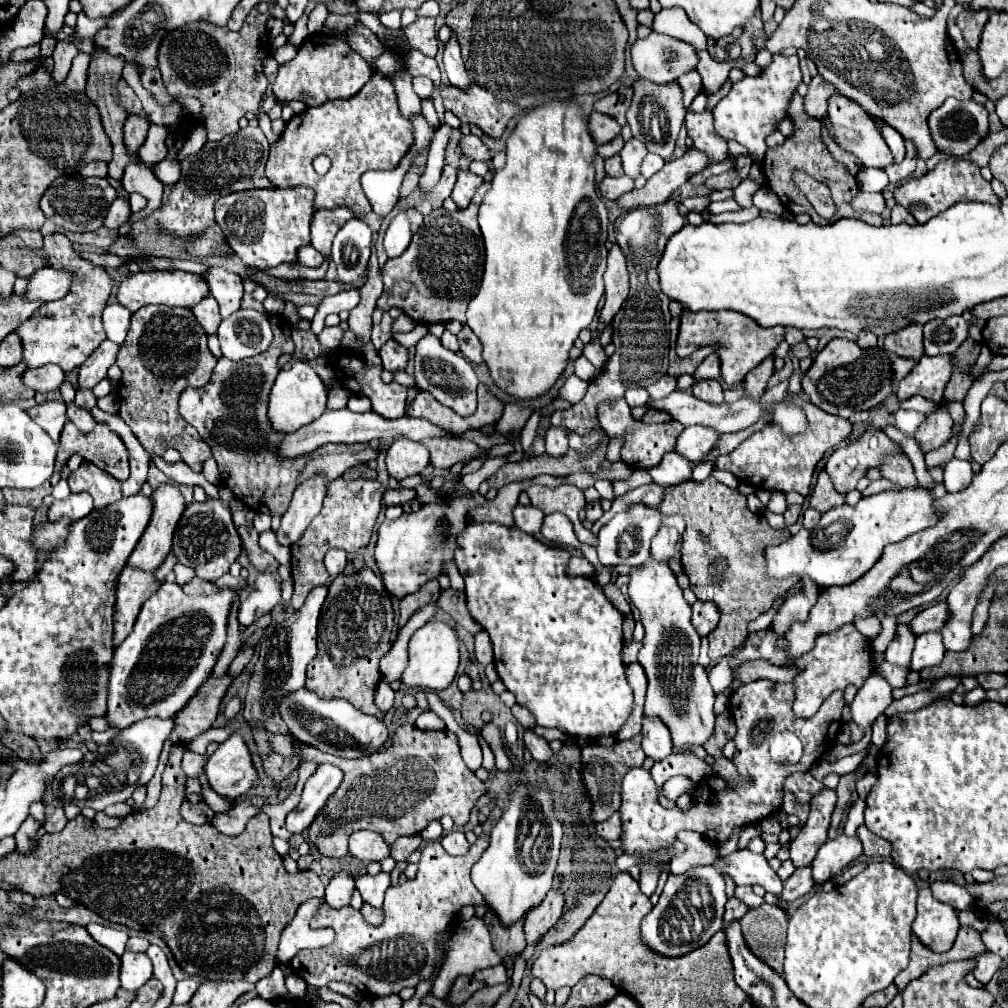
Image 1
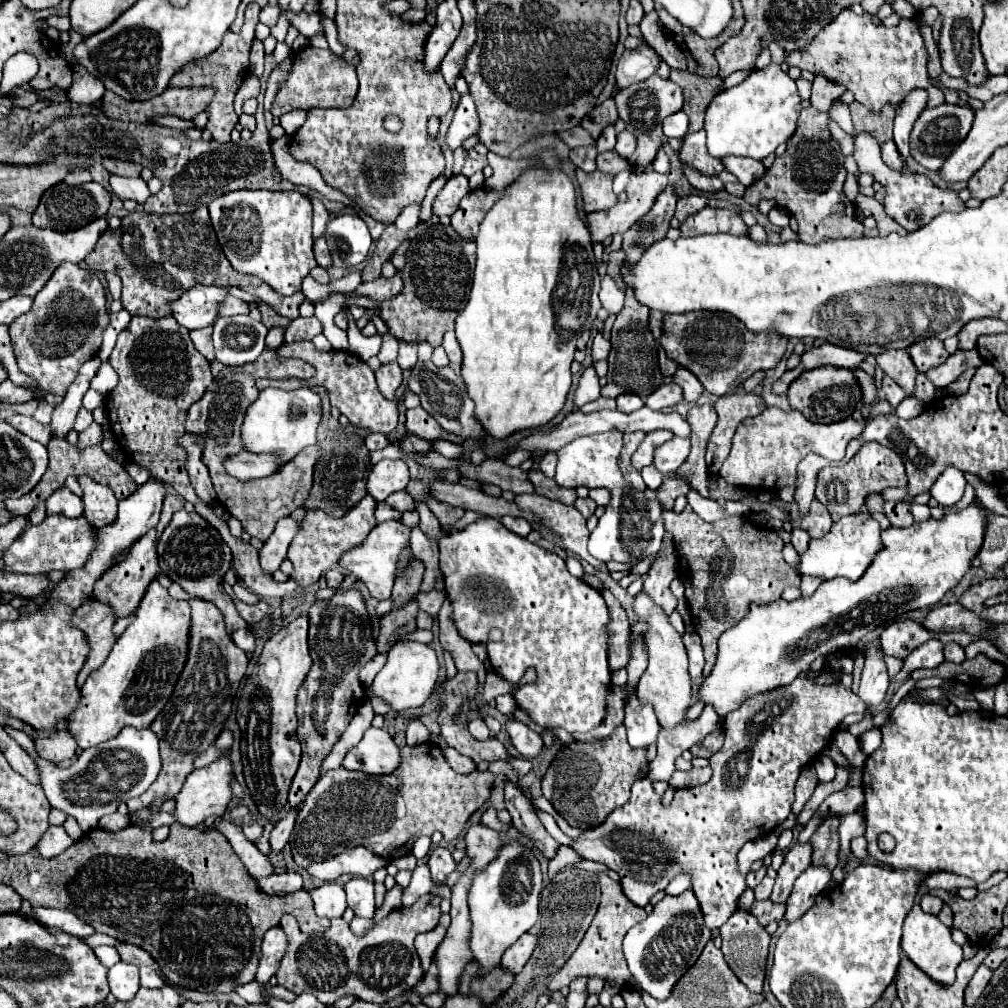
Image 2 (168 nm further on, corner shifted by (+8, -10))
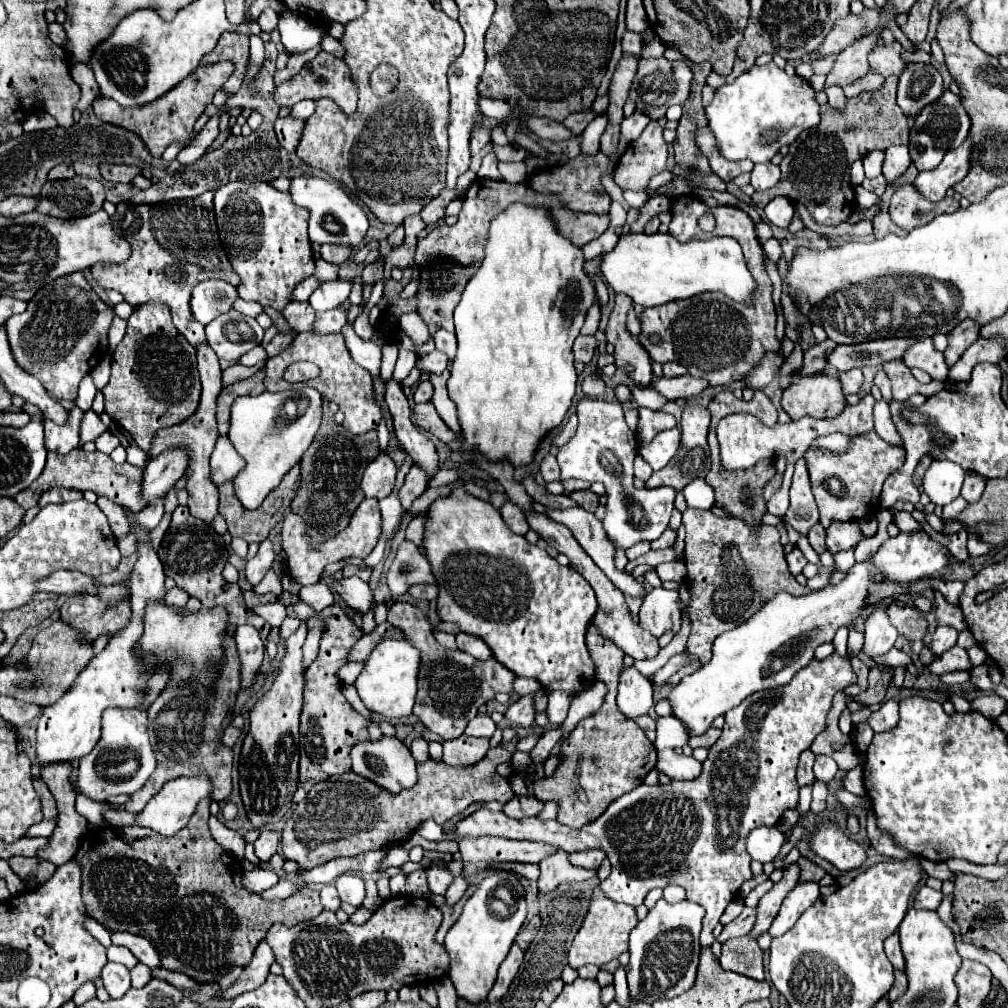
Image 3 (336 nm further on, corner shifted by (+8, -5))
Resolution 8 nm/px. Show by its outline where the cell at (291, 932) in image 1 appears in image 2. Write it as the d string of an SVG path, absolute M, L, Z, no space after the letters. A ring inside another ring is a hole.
M280 925L268 929L264 935L264 941L262 941L262 957L260 957L256 981L268 983L268 979L276 973L286 949L288 949L288 935L284 935L284 931L280 931Z

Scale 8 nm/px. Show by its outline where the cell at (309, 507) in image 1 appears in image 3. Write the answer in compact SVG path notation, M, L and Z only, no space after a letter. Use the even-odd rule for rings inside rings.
M268 538L268 540L264 540L260 544L258 554L252 560L246 562L244 574L246 574L248 584L252 584L252 586L260 584L260 580L264 578L264 574L268 572L268 568L270 568L272 562L274 562L274 544L272 544L272 538Z

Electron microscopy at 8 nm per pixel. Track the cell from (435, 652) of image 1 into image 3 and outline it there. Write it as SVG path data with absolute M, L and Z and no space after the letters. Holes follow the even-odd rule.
M384 640L380 642L368 660L364 662L362 672L358 674L354 688L358 690L364 706L384 718L404 718L412 714L416 698L416 678L420 668L420 652L406 640Z

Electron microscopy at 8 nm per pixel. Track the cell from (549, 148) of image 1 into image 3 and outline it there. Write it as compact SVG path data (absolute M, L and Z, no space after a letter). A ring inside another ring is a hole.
M508 206L492 220L488 234L486 256L454 310L458 352L452 360L448 394L458 410L466 464L476 466L474 454L478 452L492 464L510 462L518 468L534 460L542 438L562 424L572 404L576 392L572 344L580 334L588 308L596 302L596 294L592 280L582 270L582 248L558 234L544 208Z

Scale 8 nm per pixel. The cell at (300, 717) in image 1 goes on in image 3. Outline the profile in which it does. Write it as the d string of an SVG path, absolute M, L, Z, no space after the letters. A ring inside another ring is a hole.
M384 736L380 742L360 742L352 748L352 770L370 782L376 782L382 790L388 790L390 794L398 794L400 790L412 788L418 782L416 774L416 760L410 754L410 750L398 740L398 738L388 738Z

